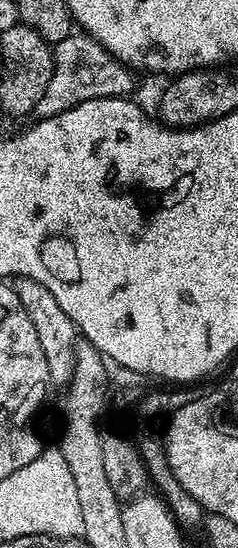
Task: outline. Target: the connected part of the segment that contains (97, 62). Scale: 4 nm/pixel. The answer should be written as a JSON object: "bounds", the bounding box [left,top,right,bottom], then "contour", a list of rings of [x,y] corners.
{"bounds":[35,33,137,119],"contour":[[[74,33],[58,41],[52,47],[52,55],[53,73],[35,108],[39,118],[49,119],[58,113],[66,113],[66,109],[74,109],[74,105],[82,105],[82,101],[119,99],[133,94],[131,91],[136,87],[137,76],[132,68],[115,59],[98,40],[87,33]]]}

